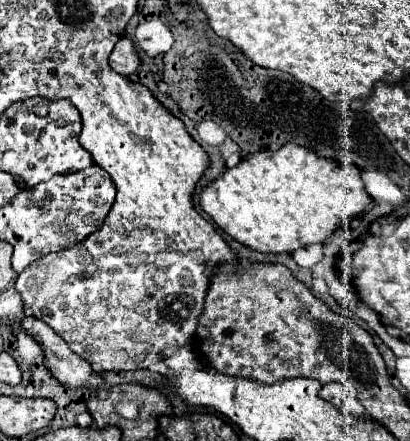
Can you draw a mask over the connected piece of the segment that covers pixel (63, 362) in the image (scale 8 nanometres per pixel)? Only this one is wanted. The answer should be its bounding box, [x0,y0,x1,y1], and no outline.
[21,317,105,389]

